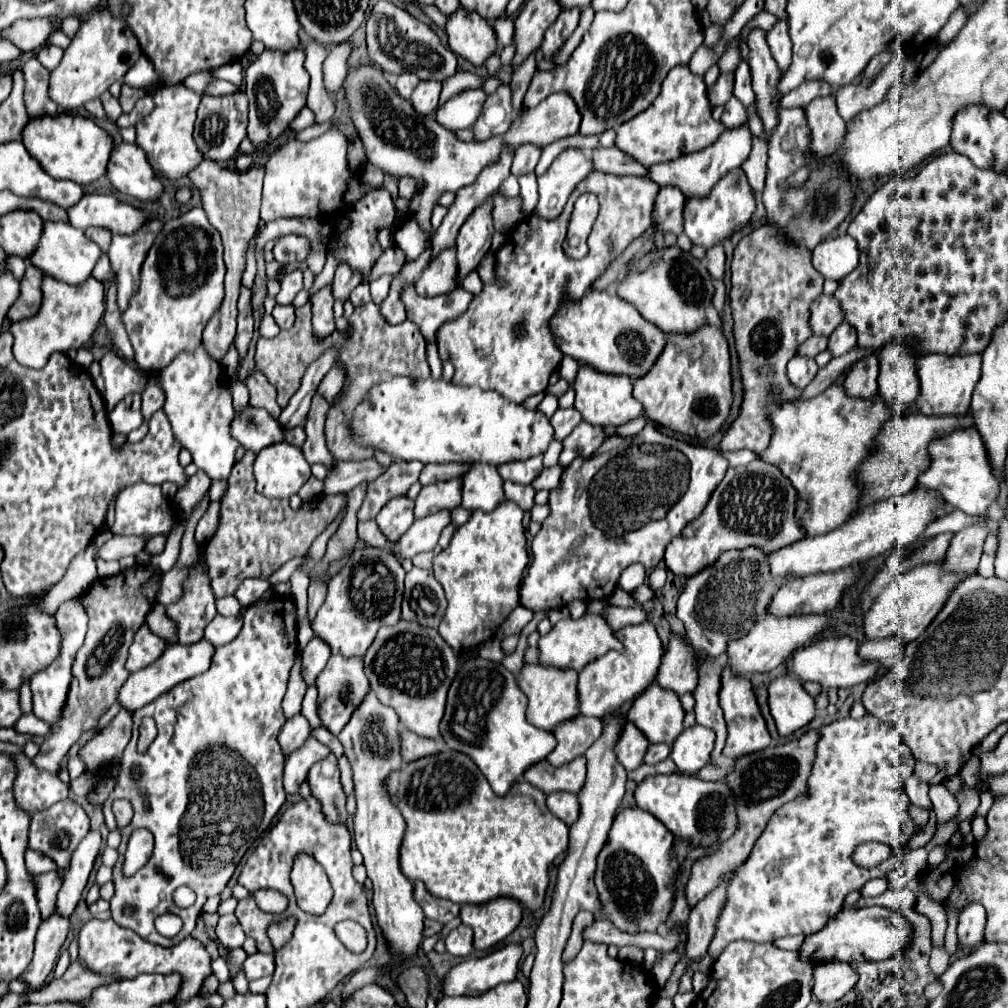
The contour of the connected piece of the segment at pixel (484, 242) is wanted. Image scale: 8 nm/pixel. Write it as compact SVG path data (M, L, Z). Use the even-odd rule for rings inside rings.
M491 196L487 198L485 204L481 204L461 226L459 236L457 236L457 286L461 286L461 280L473 272L481 258L489 252L491 248L491 236L493 236L493 218L491 218Z

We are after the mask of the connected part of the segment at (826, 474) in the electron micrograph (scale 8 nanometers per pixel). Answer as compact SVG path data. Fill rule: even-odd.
M831 384L825 392L807 402L783 402L767 408L769 420L773 422L773 438L765 452L761 452L761 460L775 464L797 488L801 504L797 514L801 516L801 524L807 530L807 536L817 536L821 532L831 532L833 528L845 524L851 512L857 508L857 486L851 480L851 472L867 458L873 448L873 436L879 434L881 426L893 418L893 410L885 406L885 402L877 396L875 400L859 400L849 398L841 384Z

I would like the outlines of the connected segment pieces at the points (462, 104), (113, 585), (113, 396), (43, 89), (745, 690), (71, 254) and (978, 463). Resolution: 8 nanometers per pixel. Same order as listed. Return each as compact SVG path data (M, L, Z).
M465 90L439 106L437 122L451 132L473 128L485 100L485 90Z
M135 564L121 570L117 576L97 578L85 590L85 596L81 596L85 612L89 616L89 630L85 636L85 644L79 648L73 662L73 680L69 684L65 708L61 710L61 720L57 720L57 728L51 728L51 734L45 738L39 754L33 758L33 764L37 768L57 772L69 748L79 742L83 732L95 728L97 720L117 700L117 690L129 676L125 668L129 644L133 642L137 628L145 626L145 618L153 608L159 592L159 584L161 572L155 566Z
M107 352L99 360L101 376L105 378L105 404L111 410L125 394L143 392L145 380L137 380L137 372L131 366L125 366L125 360L117 352Z
M32 58L23 66L25 79L25 106L29 116L57 116L59 108L49 100L49 70Z
M725 666L725 670L723 670L723 688L719 692L719 698L721 698L721 708L723 708L725 720L727 720L727 742L725 742L723 754L731 760L739 760L741 756L765 750L771 744L771 736L769 736L765 720L759 712L751 682L745 680L745 678L735 676L731 672L731 668Z
M45 222L45 232L29 260L47 276L63 280L67 284L83 284L91 278L91 272L101 254L101 248L97 248L97 244L85 236L85 230L73 228L69 222Z
M973 426L965 428L965 432L953 432L953 436L941 436L941 440L933 442L929 454L933 456L933 464L929 464L929 472L923 472L919 476L917 484L925 488L937 488L937 492L941 492L951 506L971 516L985 514L989 504L995 502L999 494L999 482L993 476L993 468L989 464L987 450L977 428Z

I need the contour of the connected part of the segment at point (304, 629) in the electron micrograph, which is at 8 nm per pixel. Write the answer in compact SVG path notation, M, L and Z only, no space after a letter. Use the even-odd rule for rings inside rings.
M303 616L303 620L298 624L297 628L297 642L298 646L303 649L314 636L313 630L309 625L307 616Z

